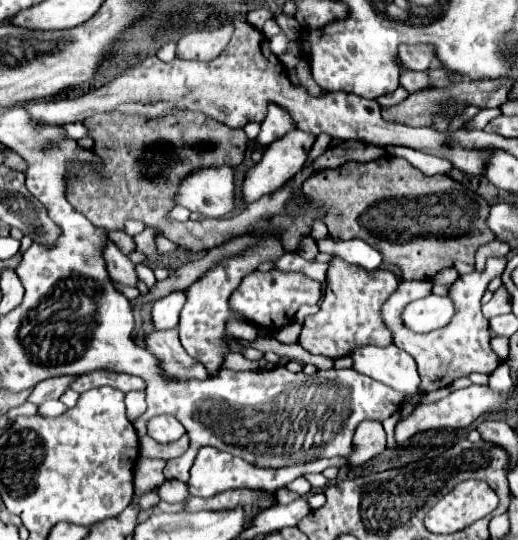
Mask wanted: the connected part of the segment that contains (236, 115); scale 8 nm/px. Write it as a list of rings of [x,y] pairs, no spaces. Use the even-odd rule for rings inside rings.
[[[236,18],[234,34],[224,48],[224,52],[212,62],[192,62],[174,58],[172,62],[162,62],[156,56],[146,58],[134,70],[118,76],[110,84],[90,90],[76,98],[56,98],[24,104],[24,108],[36,120],[48,124],[70,124],[84,122],[98,112],[118,110],[122,114],[142,116],[146,120],[164,118],[170,110],[192,110],[202,112],[230,128],[244,128],[248,122],[262,122],[268,112],[268,104],[282,106],[294,120],[294,126],[312,134],[330,134],[334,140],[368,140],[378,146],[406,146],[420,150],[438,158],[452,162],[454,168],[480,176],[480,156],[468,152],[466,148],[444,148],[440,136],[430,128],[408,128],[402,124],[390,124],[382,120],[380,106],[374,100],[366,100],[346,92],[328,92],[326,96],[314,98],[308,94],[306,86],[294,86],[288,80],[288,72],[268,48],[268,38],[250,26],[246,20]]]

